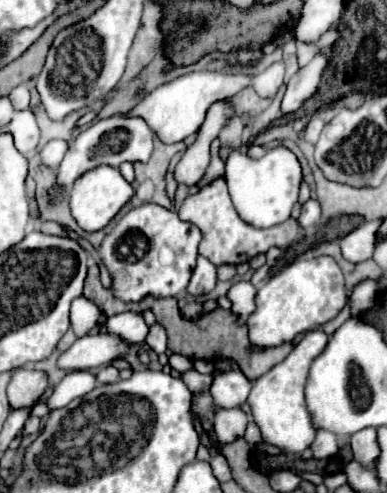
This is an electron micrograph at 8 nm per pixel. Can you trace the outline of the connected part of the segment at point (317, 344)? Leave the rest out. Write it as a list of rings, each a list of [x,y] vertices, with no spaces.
[[[312,329],[304,333],[302,341],[290,351],[290,355],[282,363],[278,363],[276,367],[272,367],[268,373],[264,373],[260,379],[252,383],[252,391],[246,403],[266,443],[284,451],[304,451],[312,445],[316,429],[312,427],[310,413],[306,411],[304,385],[310,363],[326,349],[326,345],[328,345],[328,335],[322,329]]]

